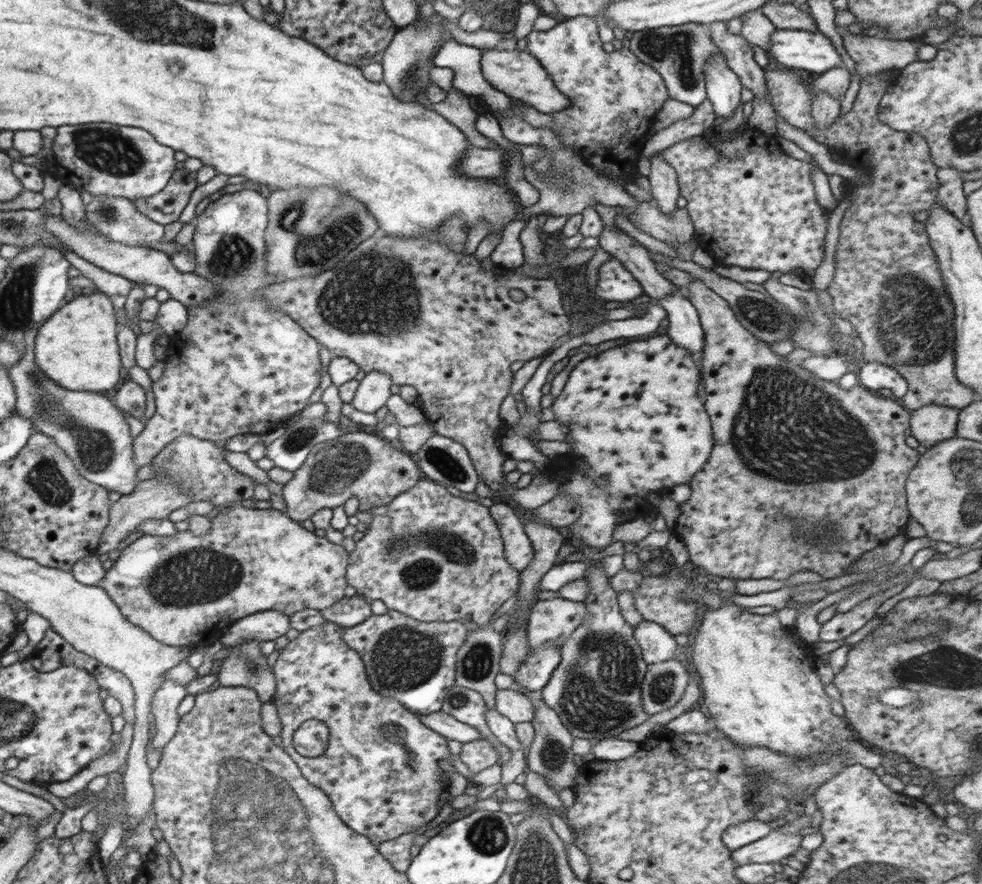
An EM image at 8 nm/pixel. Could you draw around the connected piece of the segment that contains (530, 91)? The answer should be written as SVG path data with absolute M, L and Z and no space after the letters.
M493 49L482 50L481 69L483 77L496 89L511 98L524 101L544 113L558 112L568 108L573 102L554 84L548 71L542 63L527 51L518 49L496 51Z

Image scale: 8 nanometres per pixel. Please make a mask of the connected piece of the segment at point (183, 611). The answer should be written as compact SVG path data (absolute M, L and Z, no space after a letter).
M234 504L234 509L228 513L218 513L211 521L210 530L206 534L196 536L189 530L177 531L174 536L152 536L143 535L121 550L120 556L114 561L111 568L105 572L104 578L97 584L102 586L117 605L121 614L129 620L133 626L138 626L146 633L150 633L155 640L166 644L166 646L206 646L206 642L214 644L219 641L221 634L228 627L229 622L238 621L246 615L257 614L258 612L277 611L288 616L297 614L305 609L322 611L341 598L344 598L344 590L347 583L346 573L349 565L349 553L342 547L342 544L334 544L322 533L311 532L302 527L302 524L291 519L288 514L276 509L252 509Z

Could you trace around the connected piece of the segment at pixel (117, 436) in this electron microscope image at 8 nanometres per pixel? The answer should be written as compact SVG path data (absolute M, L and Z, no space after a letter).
M25 353L26 358L22 357L8 370L17 393L18 415L29 418L36 433L51 436L90 482L121 495L130 494L136 485L142 484L136 480L136 472L142 466L133 461L134 438L121 410L103 392L71 391L50 382L51 378L34 364L35 354Z

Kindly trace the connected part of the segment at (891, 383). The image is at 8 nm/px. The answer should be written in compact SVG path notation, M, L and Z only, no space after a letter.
M864 363L858 373L859 382L868 390L892 390L892 397L901 400L907 393L907 380L891 366L882 363Z

